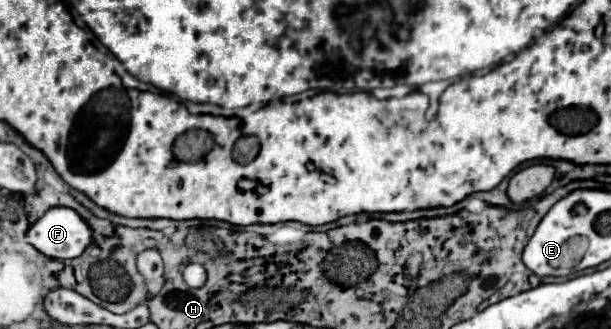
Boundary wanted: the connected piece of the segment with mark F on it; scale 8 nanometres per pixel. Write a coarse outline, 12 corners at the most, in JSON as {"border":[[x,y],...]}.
{"border":[[51,208],[27,242],[52,259],[81,256],[91,228],[71,208]]}

